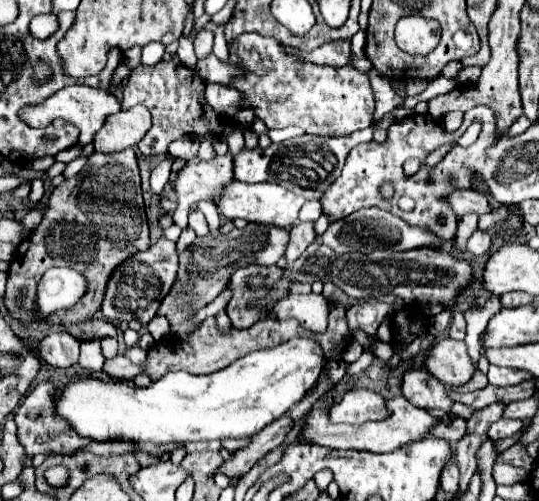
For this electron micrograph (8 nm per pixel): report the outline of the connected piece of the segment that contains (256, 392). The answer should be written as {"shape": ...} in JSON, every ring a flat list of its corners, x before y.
{"shape":[[290,339,278,347,262,349,244,355,232,365,210,373,210,375,190,375,186,371,166,373,166,377,154,381,148,387,136,387,130,381,108,377,106,373,98,375,80,375,72,377,64,389,58,389,54,395,56,413,74,427,74,431,90,441,114,443,114,441,132,441,132,443,190,443,190,441,212,441,212,439,250,439,254,433,260,433,266,425,280,419,290,405,300,401,304,393,318,381,324,369,324,355,320,345,312,339]]}

